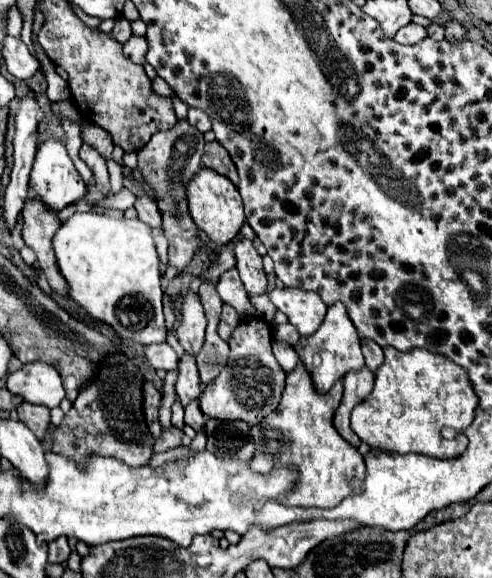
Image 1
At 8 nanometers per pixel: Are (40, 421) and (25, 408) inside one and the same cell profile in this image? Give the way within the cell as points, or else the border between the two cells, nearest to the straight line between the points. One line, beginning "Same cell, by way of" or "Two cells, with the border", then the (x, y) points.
Same cell, by way of (30, 418)

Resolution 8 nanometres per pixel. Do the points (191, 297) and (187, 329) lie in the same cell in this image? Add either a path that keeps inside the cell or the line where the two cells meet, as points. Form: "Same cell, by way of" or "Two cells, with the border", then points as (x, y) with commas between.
Same cell, by way of (191, 313)

